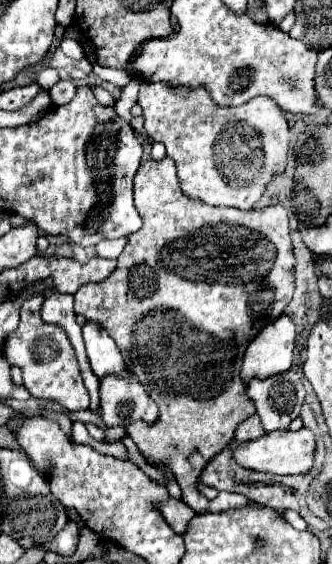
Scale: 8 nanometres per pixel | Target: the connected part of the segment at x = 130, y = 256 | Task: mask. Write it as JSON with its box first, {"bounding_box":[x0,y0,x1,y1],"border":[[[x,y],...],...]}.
{"bounding_box":[42,156,294,512],"border":[[[168,156],[160,162],[142,162],[134,180],[134,202],[144,226],[128,238],[128,244],[118,258],[116,272],[100,284],[84,284],[74,296],[52,294],[42,306],[42,320],[66,330],[76,350],[82,378],[91,396],[89,408],[93,411],[99,410],[100,406],[100,380],[90,370],[76,314],[100,324],[112,336],[130,372],[140,380],[160,408],[160,420],[152,424],[152,428],[148,428],[148,424],[134,422],[126,426],[126,434],[134,440],[148,464],[164,464],[174,474],[182,488],[182,500],[200,512],[206,510],[206,506],[202,506],[206,498],[198,492],[202,470],[216,454],[230,446],[238,424],[256,412],[240,378],[240,364],[246,346],[260,328],[266,326],[266,322],[282,316],[292,298],[294,258],[288,212],[278,204],[260,210],[238,210],[216,208],[200,200],[192,200],[182,192],[176,176],[176,164]]]}

